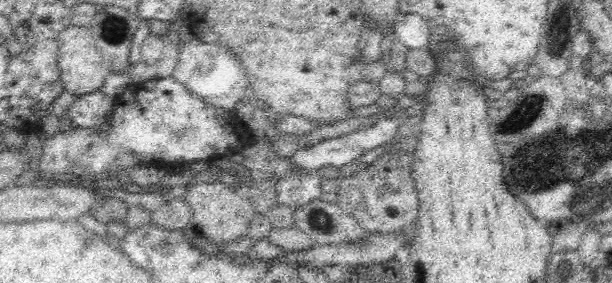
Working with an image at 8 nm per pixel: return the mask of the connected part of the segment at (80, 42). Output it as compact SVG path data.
M70 24L58 35L57 44L57 64L65 91L81 96L100 89L109 71L103 66L103 59L93 38L91 28Z

